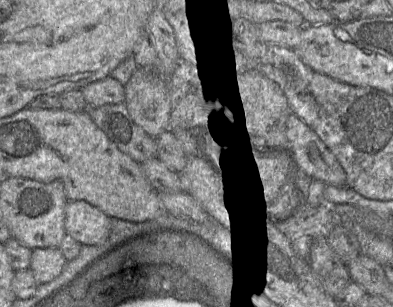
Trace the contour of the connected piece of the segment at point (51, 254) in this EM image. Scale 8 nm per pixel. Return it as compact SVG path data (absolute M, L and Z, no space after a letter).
M59 247L32 249L30 267L38 284L43 284L57 277L67 260Z

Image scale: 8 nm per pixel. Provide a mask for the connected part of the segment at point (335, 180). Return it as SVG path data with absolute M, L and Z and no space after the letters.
M293 112L289 114L286 120L286 135L297 166L310 178L320 180L326 185L346 187L345 171L336 157L318 135Z

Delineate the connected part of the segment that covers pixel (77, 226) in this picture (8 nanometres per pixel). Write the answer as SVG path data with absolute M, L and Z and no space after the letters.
M68 201L65 207L65 230L82 245L98 245L109 236L111 217L90 203Z

